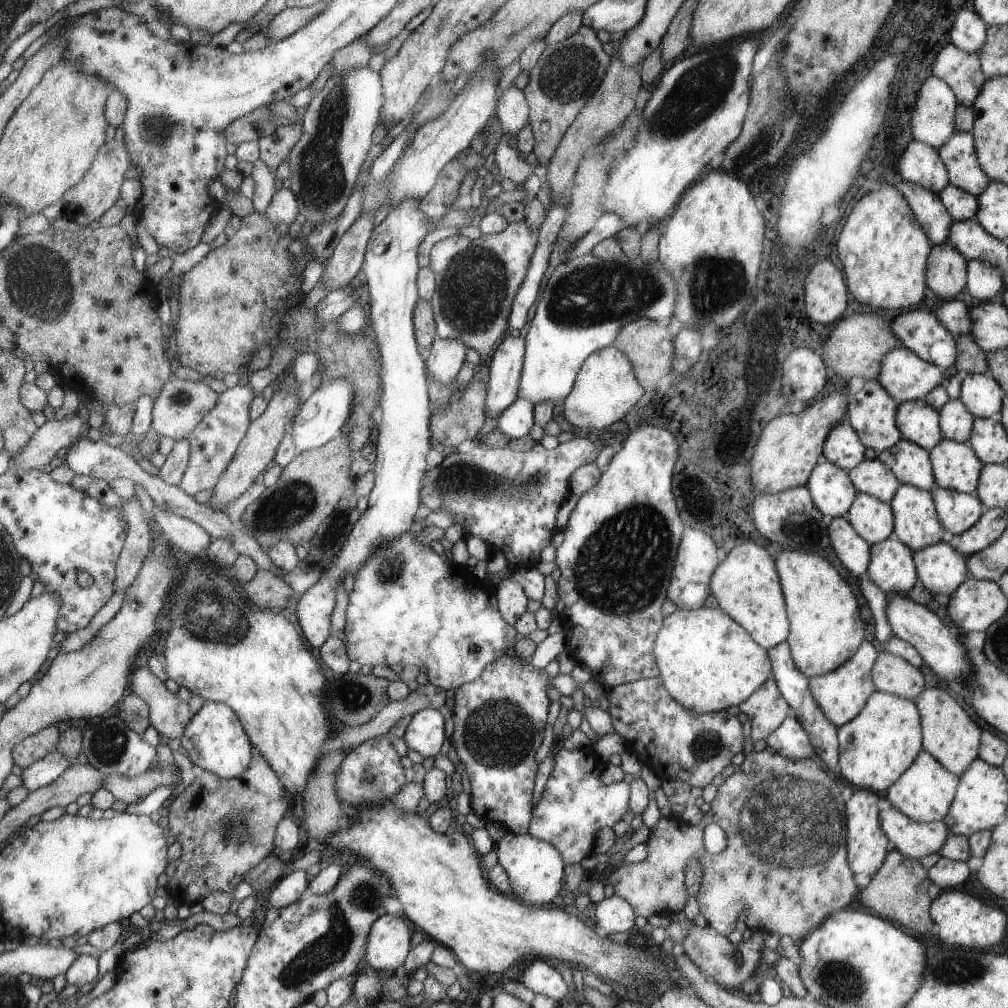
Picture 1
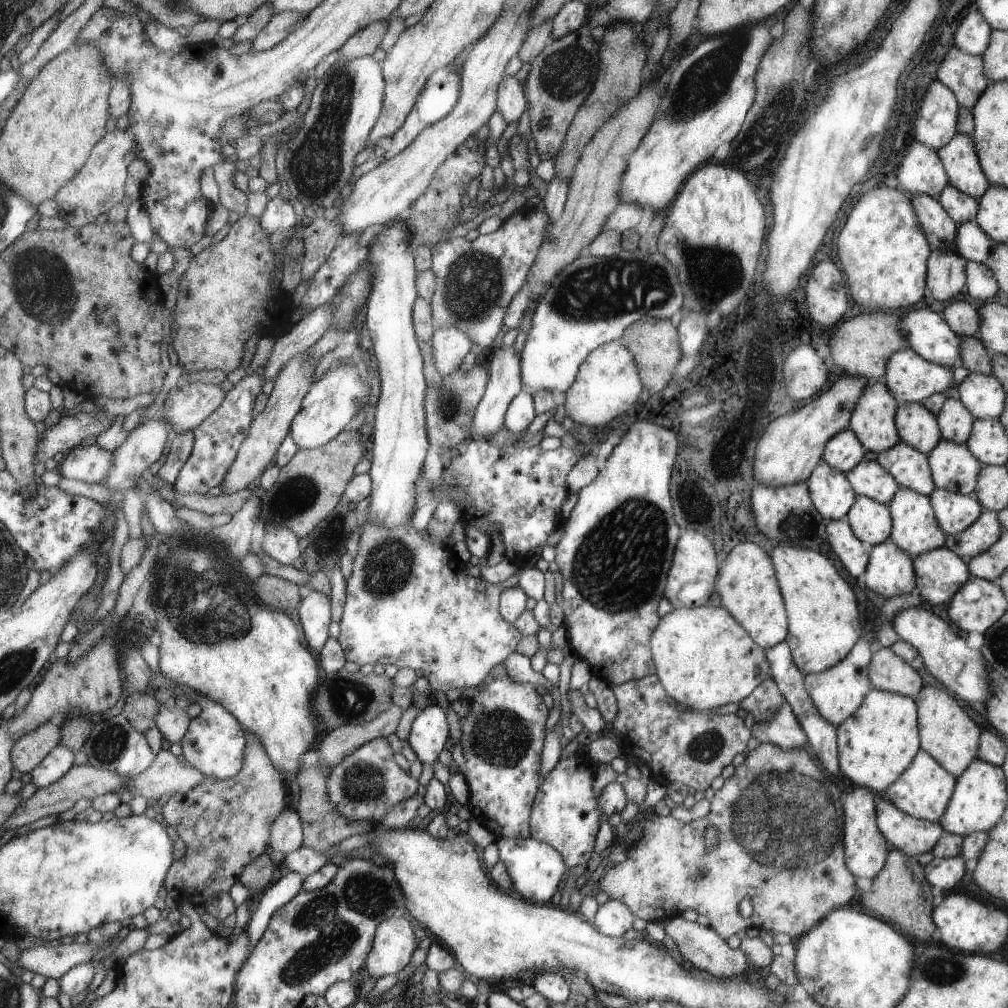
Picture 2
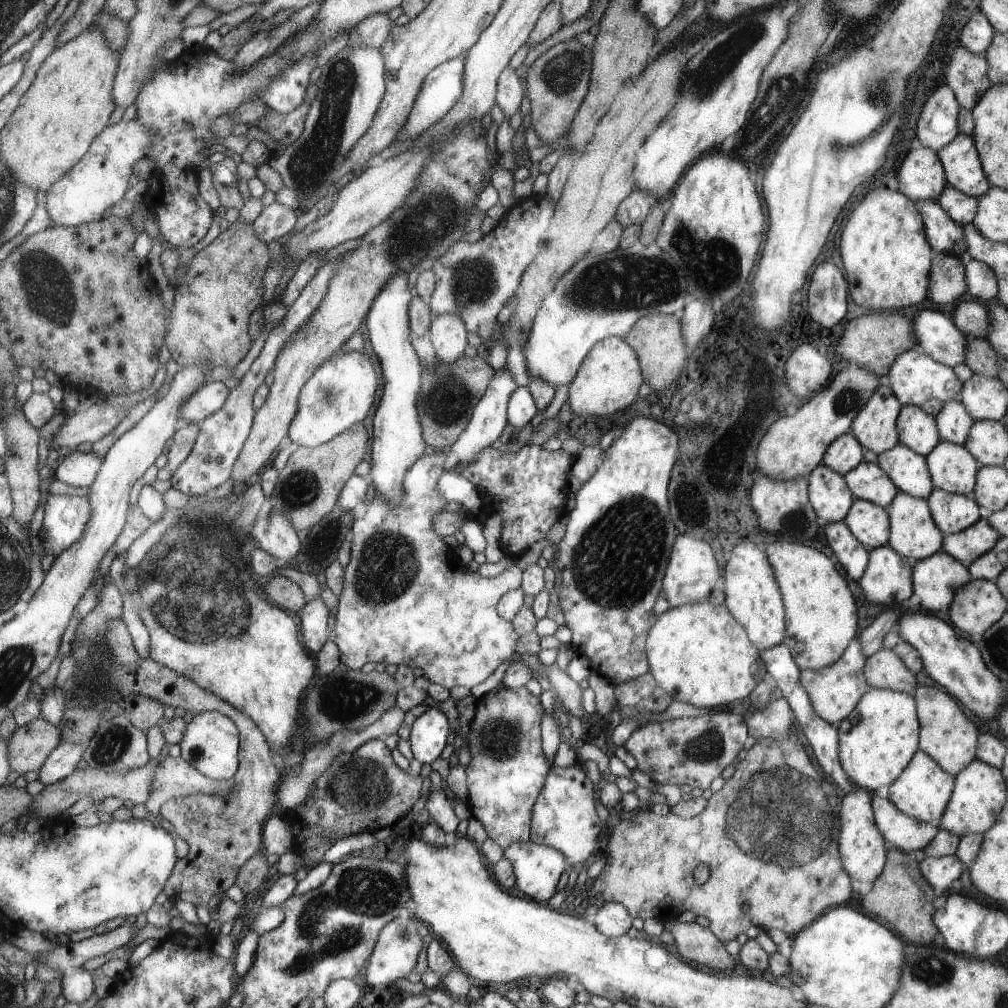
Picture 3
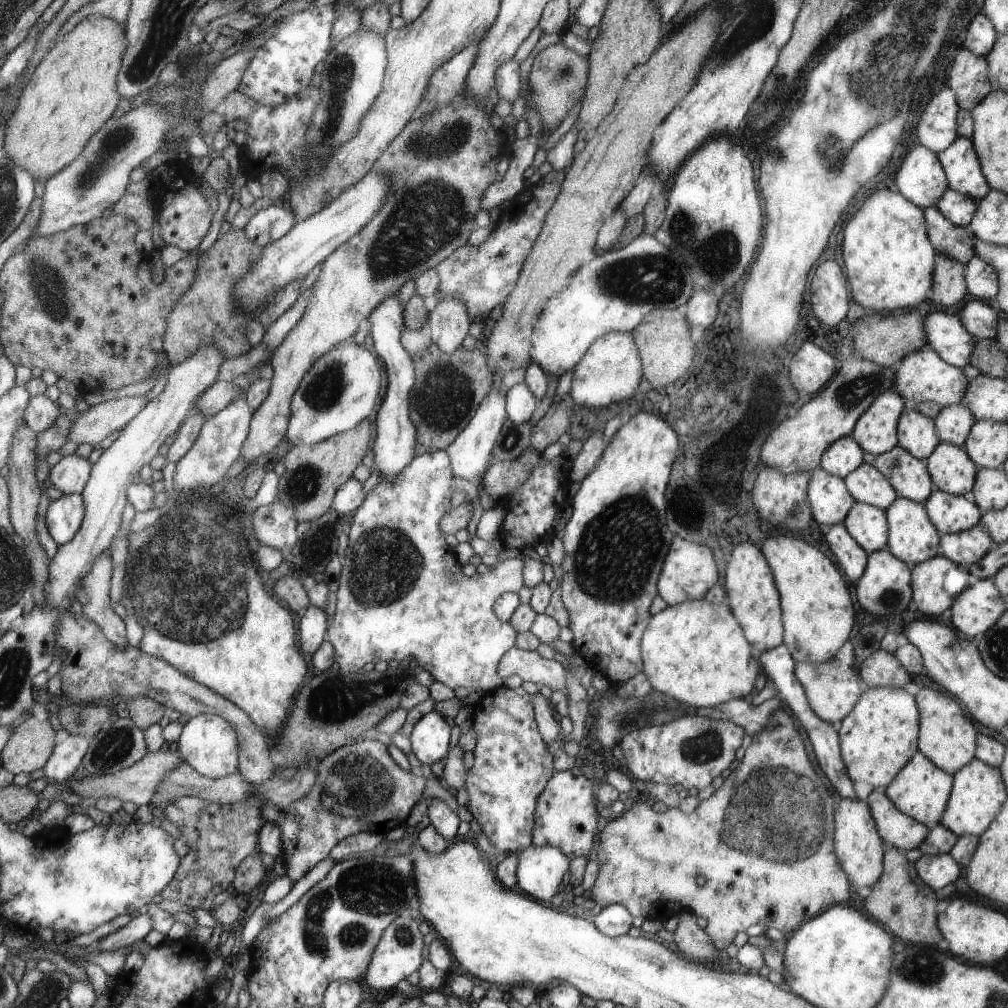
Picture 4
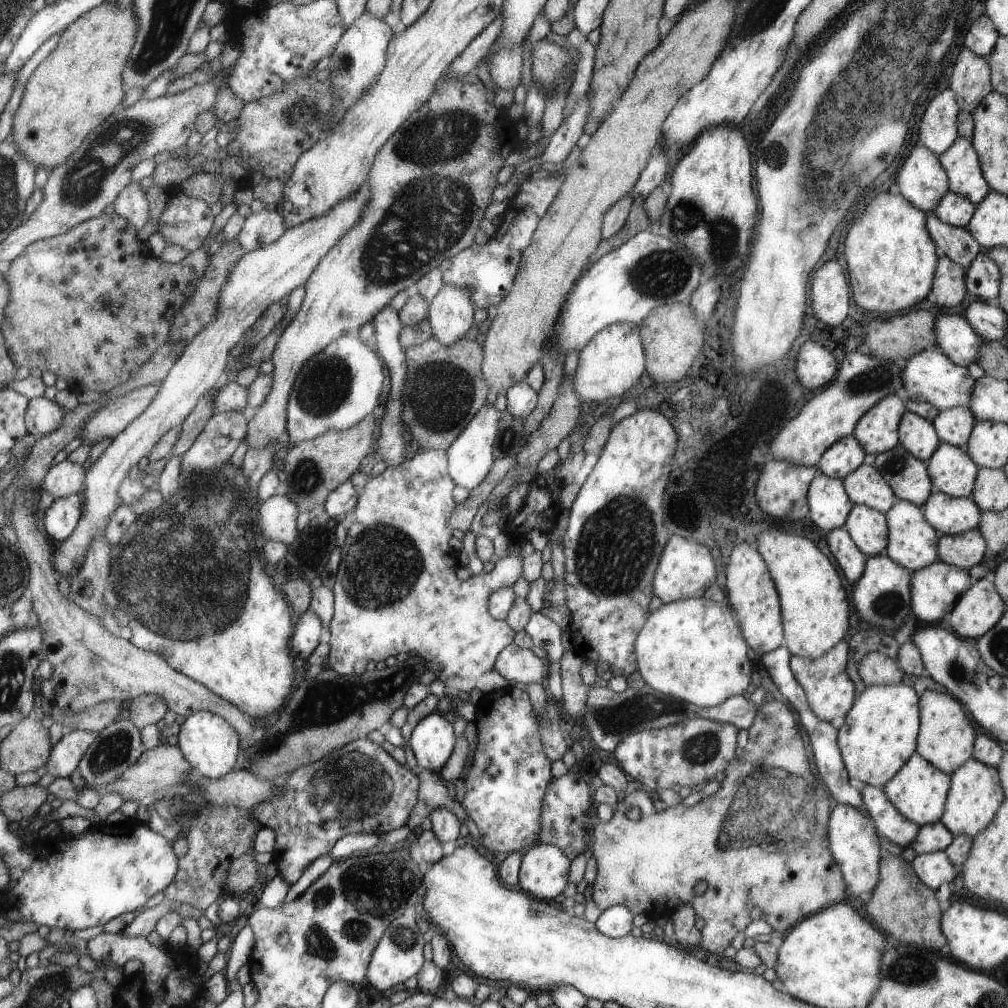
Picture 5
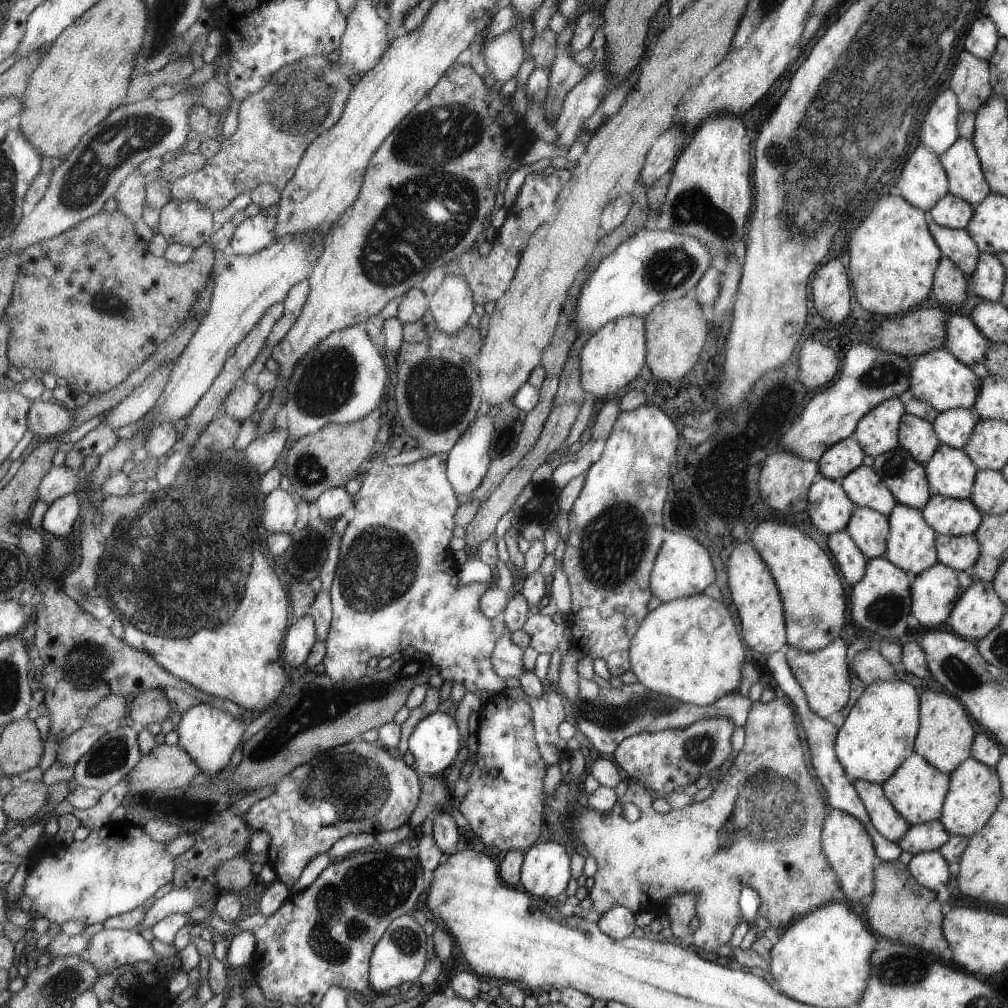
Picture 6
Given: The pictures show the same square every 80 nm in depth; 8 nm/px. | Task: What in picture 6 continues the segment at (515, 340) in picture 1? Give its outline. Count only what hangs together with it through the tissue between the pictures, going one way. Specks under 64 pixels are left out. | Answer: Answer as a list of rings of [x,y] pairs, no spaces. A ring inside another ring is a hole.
[[[485,413],[448,450],[448,481],[457,494],[470,494],[484,480],[493,459],[490,451],[494,437],[493,419]]]

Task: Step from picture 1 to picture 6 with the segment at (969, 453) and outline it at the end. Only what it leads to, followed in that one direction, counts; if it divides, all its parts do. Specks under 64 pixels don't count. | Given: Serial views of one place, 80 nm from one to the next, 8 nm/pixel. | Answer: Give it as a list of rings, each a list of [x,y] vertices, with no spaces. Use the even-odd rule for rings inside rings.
[[[939,444],[932,458],[924,464],[928,490],[954,499],[970,498],[977,469],[962,448]]]

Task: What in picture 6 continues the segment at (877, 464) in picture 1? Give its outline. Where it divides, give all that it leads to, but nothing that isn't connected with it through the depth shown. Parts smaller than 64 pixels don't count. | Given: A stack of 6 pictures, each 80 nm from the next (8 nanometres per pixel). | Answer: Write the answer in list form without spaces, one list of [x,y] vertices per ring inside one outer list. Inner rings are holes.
[[[858,466],[839,481],[857,507],[869,507],[885,516],[892,512],[892,491],[872,467]]]

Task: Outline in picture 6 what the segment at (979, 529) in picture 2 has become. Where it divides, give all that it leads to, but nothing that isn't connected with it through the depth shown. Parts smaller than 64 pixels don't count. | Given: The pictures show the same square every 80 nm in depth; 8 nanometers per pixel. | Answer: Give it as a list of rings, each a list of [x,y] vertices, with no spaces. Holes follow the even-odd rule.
[[[975,533],[961,536],[936,535],[936,559],[945,566],[967,571],[979,560],[980,542]]]

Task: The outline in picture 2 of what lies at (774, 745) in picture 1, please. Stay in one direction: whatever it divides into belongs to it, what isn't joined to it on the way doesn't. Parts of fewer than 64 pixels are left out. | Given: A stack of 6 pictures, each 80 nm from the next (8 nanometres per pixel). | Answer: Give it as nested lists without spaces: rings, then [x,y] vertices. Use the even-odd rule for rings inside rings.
[[[785,700],[773,718],[767,722],[754,722],[749,730],[761,743],[771,743],[782,749],[801,749],[807,742],[804,729]]]

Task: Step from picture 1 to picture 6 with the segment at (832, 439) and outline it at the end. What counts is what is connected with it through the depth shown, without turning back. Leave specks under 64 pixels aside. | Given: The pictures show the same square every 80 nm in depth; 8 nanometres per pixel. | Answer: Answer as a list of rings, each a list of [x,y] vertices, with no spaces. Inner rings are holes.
[[[851,433],[843,440],[836,442],[831,448],[819,458],[819,476],[828,479],[842,479],[852,470],[855,470],[861,460],[863,460],[863,451],[860,443],[856,441],[854,434]]]

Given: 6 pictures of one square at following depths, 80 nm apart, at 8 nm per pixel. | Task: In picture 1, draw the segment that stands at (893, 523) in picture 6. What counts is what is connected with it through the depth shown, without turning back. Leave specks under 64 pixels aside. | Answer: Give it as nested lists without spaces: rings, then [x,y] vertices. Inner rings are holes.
[[[901,483],[890,503],[896,520],[893,536],[910,549],[923,549],[946,538],[931,490]]]

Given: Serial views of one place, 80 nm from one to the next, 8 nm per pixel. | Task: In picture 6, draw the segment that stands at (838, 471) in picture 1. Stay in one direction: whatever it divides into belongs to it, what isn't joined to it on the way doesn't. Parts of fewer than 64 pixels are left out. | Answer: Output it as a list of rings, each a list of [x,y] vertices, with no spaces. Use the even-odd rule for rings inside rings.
[[[819,475],[809,488],[807,499],[806,511],[810,522],[827,536],[844,529],[852,512],[857,508],[845,494],[838,479]]]

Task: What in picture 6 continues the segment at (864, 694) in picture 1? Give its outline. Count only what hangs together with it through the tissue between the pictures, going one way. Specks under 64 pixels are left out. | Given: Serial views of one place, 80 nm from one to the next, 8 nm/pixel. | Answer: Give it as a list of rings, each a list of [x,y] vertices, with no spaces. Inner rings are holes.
[[[836,638],[831,641],[824,649],[806,653],[789,647],[785,653],[785,658],[790,668],[793,678],[803,689],[809,708],[821,718],[841,710],[849,694],[849,674],[847,674],[847,664],[845,664],[845,642]]]

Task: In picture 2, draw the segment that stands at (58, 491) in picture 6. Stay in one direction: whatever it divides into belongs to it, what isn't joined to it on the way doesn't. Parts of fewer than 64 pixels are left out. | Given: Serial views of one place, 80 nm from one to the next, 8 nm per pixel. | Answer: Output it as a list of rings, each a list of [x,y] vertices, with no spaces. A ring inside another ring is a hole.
[[[98,442],[94,445],[77,445],[65,454],[58,469],[65,478],[79,482],[103,483],[116,464],[114,452],[105,450]]]

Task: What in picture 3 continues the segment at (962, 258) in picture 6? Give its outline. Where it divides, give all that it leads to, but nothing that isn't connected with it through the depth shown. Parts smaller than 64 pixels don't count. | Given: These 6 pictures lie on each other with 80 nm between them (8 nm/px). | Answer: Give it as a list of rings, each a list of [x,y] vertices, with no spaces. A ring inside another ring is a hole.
[[[936,200],[918,201],[918,210],[931,250],[965,255],[962,226],[955,224]]]

